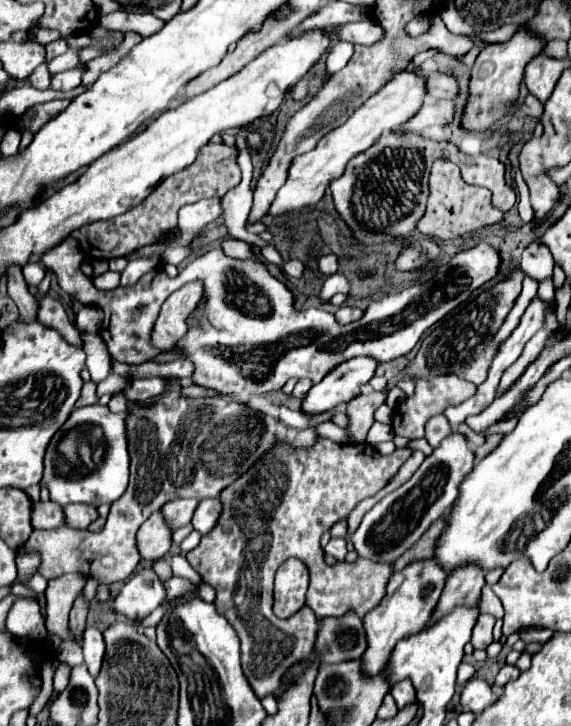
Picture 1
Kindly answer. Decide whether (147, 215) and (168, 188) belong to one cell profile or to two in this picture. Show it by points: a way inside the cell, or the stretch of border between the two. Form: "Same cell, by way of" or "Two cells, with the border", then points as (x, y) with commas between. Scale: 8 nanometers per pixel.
Same cell, by way of (152, 200)

